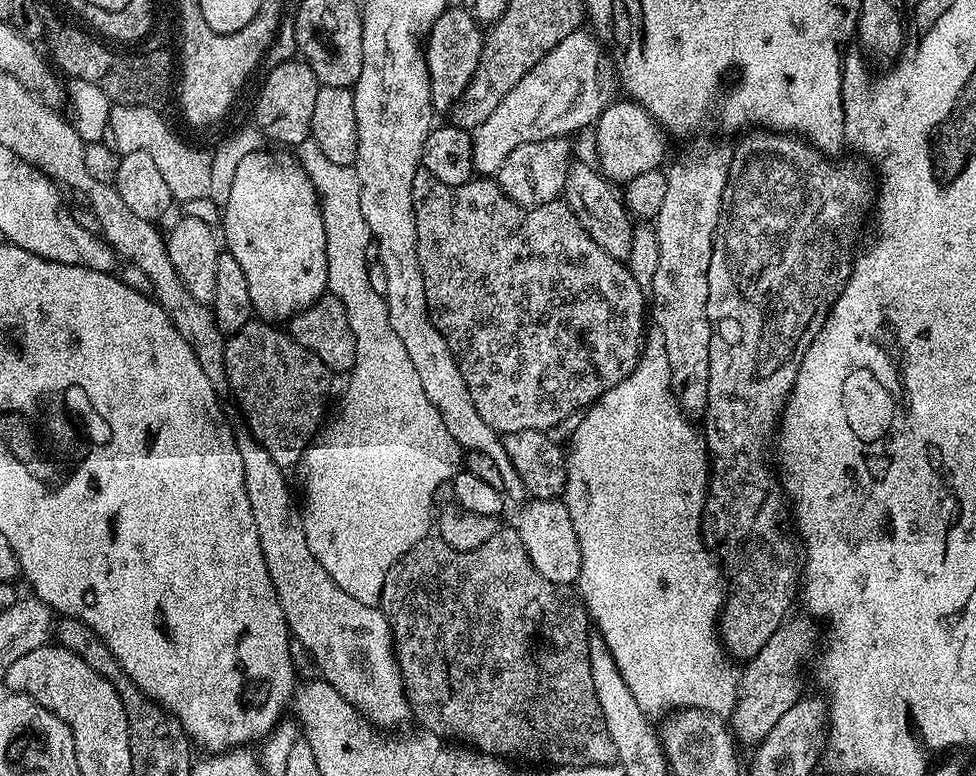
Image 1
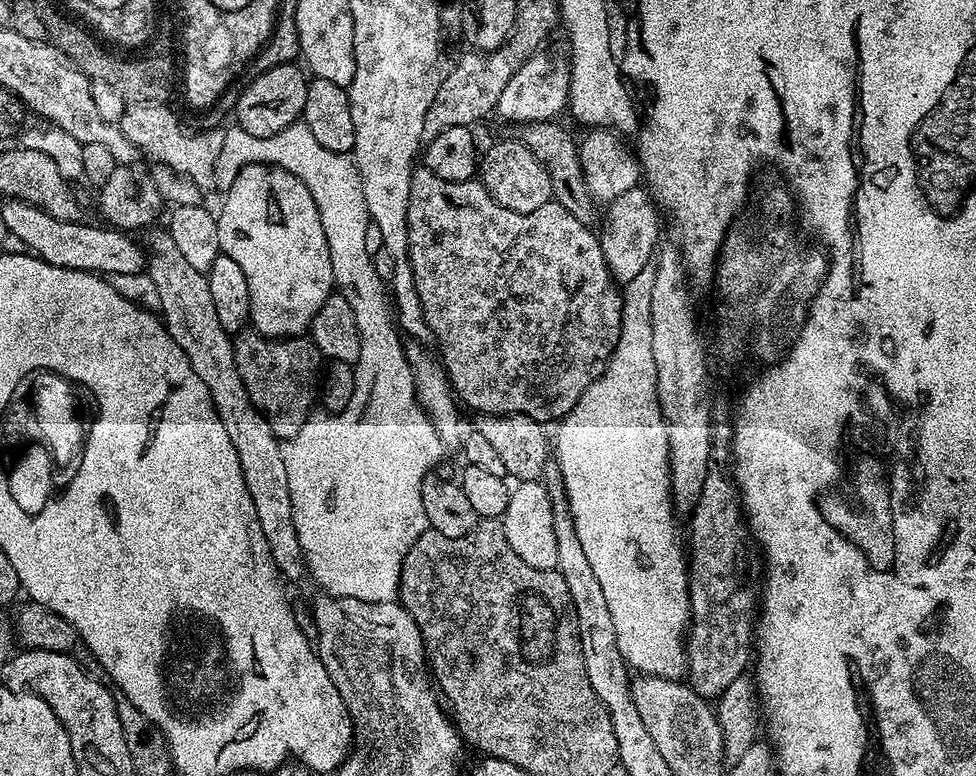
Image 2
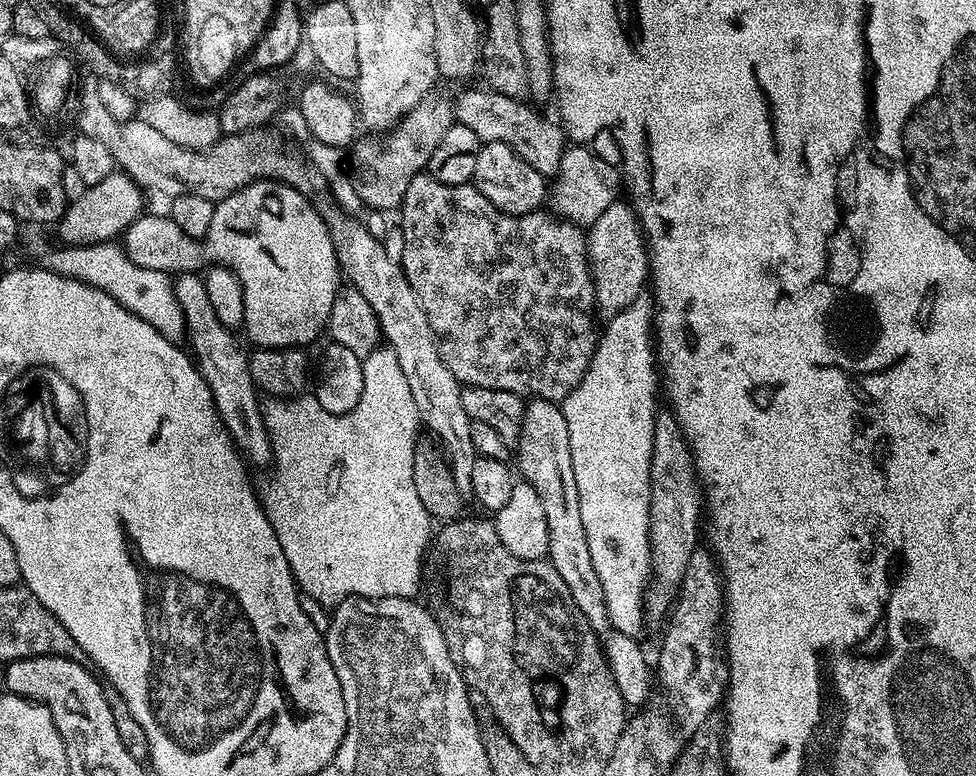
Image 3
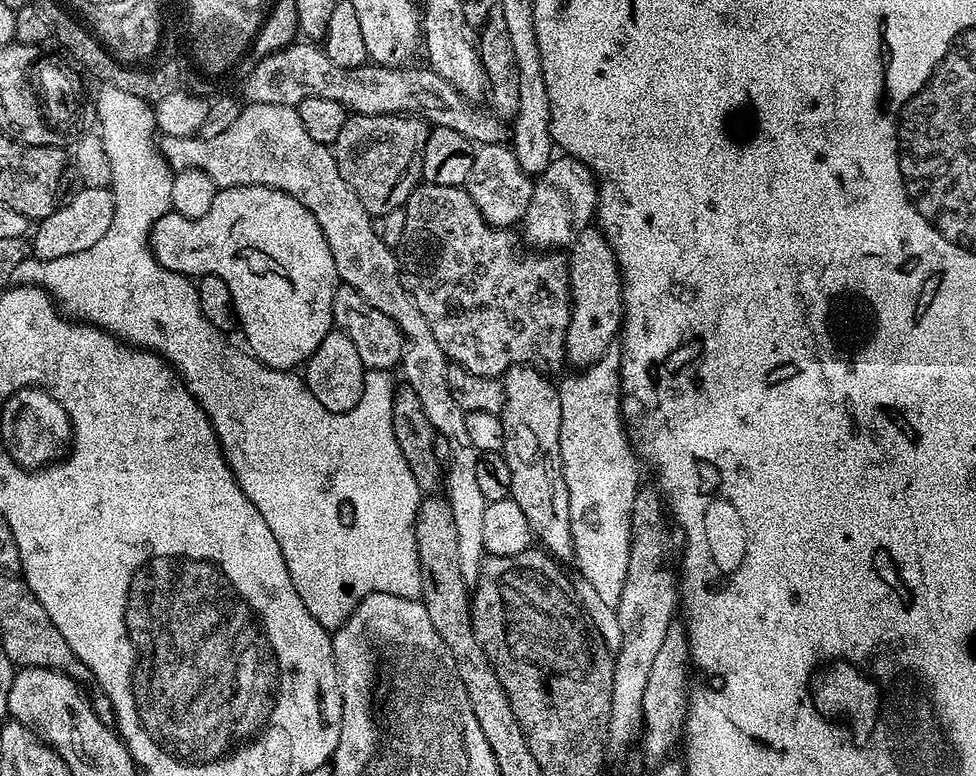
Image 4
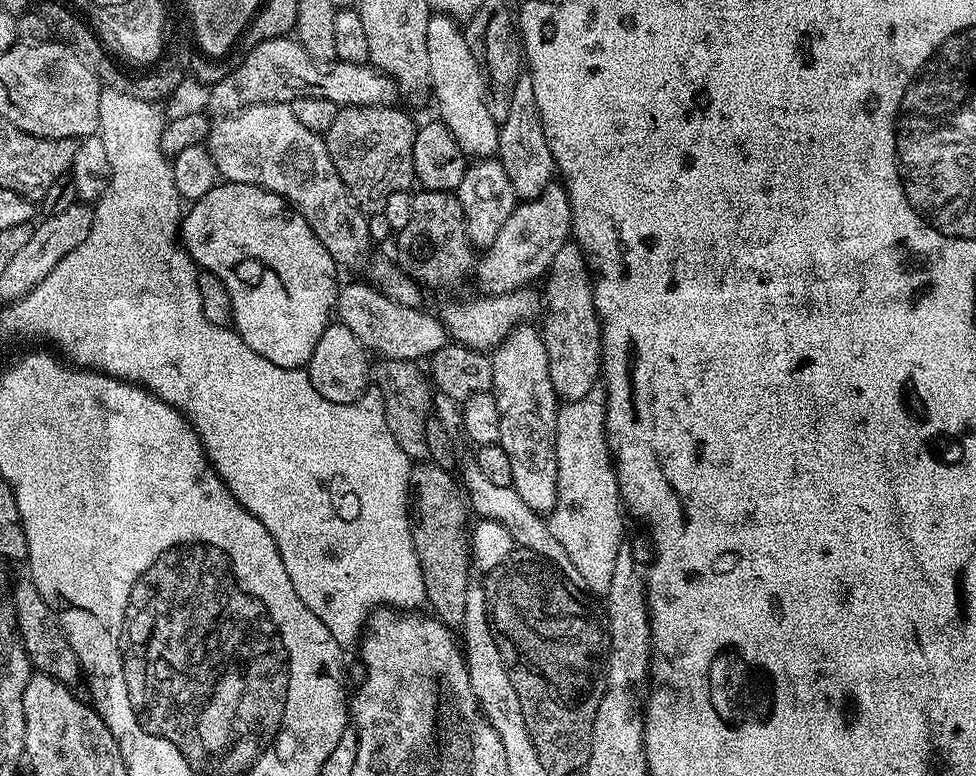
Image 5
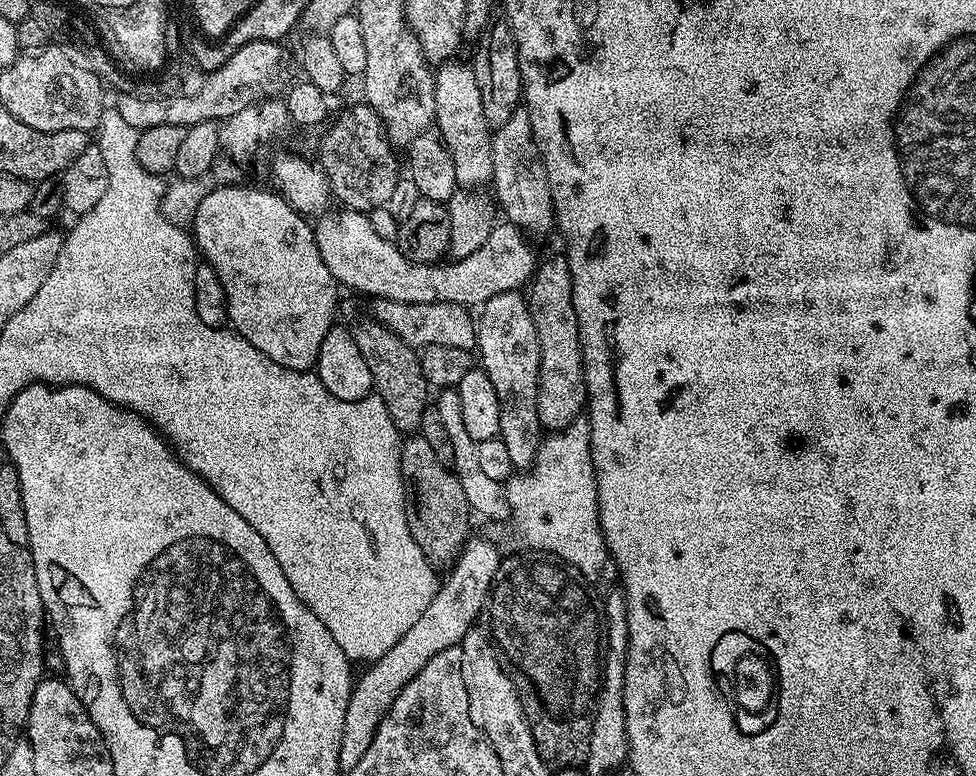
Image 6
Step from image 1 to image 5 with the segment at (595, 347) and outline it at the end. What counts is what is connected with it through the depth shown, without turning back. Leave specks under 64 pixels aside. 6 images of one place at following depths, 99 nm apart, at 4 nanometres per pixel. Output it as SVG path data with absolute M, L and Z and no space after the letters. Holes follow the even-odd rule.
M417 191L412 197L410 222L406 222L395 239L395 263L425 289L452 288L467 272L469 275L473 271L474 245L466 234L462 206L453 193ZM525 286L513 292L504 292L501 296L488 296L484 300L456 300L438 312L444 322L444 329L455 343L463 344L465 348L472 348L475 352L487 353L497 348L499 344L519 324L532 322L541 315L542 296L535 287Z

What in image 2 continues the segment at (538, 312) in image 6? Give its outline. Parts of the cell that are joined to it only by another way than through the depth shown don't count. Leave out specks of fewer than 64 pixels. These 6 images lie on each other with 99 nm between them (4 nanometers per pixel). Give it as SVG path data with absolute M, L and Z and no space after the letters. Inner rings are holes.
M644 186L626 190L626 194L611 201L607 208L608 217L604 220L604 232L599 233L600 245L612 279L617 285L623 286L630 282L630 278L636 277L643 268L653 263L658 245L661 243L659 242L661 213L657 209L656 201Z

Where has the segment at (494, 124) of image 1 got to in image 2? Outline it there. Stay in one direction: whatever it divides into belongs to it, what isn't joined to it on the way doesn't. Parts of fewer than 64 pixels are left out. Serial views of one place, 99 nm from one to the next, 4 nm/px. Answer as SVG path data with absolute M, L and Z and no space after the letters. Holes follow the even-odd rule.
M541 50L526 61L520 69L506 82L506 90L502 90L502 98L498 98L495 115L509 120L519 126L531 126L552 122L556 116L568 107L568 91L570 90L570 74L572 66L567 55L560 52Z

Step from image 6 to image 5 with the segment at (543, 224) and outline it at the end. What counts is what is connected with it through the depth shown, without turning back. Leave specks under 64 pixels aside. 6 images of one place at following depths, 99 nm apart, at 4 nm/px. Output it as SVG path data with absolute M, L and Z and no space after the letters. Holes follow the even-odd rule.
M521 74L514 86L514 95L510 97L510 111L504 120L499 121L499 134L498 158L517 197L526 201L540 196L542 190L546 190L546 186L553 183L554 165L546 134L542 130L538 106L534 102L534 82L526 74Z

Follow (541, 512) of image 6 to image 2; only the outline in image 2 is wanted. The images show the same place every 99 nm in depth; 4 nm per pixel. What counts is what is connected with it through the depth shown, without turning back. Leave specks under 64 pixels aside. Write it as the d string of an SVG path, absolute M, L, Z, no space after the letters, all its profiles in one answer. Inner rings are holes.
M655 267L643 268L630 282L623 285L622 330L618 346L606 366L604 373L592 383L578 398L574 410L566 414L559 421L557 432L554 432L554 456L559 461L560 476L564 480L564 493L568 495L568 504L572 508L574 530L578 534L578 542L582 542L582 550L586 550L586 562L590 562L594 570L594 578L598 578L598 586L602 586L602 595L610 609L610 618L614 622L614 634L618 634L618 650L622 650L622 658L629 669L646 676L661 676L667 680L679 681L685 675L688 666L686 651L686 633L692 619L690 614L690 594L688 593L688 560L686 548L682 543L682 528L676 525L678 513L672 503L672 483L668 473L668 439L666 438L666 422L662 418L662 410L658 404L658 390L656 389L656 366L654 364L654 342L652 341L652 327L650 326L650 310L654 291Z

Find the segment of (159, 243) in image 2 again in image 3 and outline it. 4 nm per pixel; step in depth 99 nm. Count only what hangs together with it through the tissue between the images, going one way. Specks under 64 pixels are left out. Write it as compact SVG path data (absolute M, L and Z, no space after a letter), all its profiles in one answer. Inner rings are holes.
M177 275L172 289L184 315L187 347L196 361L196 369L210 386L214 406L224 420L226 430L232 436L232 443L236 445L241 457L249 465L271 465L272 440L269 438L268 428L264 424L262 402L256 398L258 389L250 374L249 353L243 352L236 345L236 340L232 337L235 336L233 329L222 326L222 322L218 322L218 317L214 315L214 309L210 306L210 297L207 296L204 289L203 279L199 275Z

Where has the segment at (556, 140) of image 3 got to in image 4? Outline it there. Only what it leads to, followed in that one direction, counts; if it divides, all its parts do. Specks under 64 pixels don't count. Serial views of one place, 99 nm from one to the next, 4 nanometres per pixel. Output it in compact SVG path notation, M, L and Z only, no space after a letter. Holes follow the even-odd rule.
M297 42L255 61L250 74L243 77L242 84L248 104L295 106L302 102L302 98L330 98L358 116L418 116L437 128L458 130L458 134L476 146L503 144L509 139L509 125L495 112L484 106L475 108L477 105L471 99L429 66L411 68L381 66L371 62L360 68L334 66L323 47L312 42Z

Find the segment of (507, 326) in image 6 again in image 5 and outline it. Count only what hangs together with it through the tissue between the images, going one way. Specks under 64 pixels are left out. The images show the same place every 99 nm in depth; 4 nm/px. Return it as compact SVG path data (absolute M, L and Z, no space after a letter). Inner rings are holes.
M531 323L519 324L502 341L497 348L491 349L492 386L491 393L498 402L498 418L500 419L500 445L510 458L510 471L514 473L512 487L516 488L519 497L527 506L541 514L551 513L556 505L556 410L558 397L550 382L548 355L544 345L544 337L539 331L532 329Z

